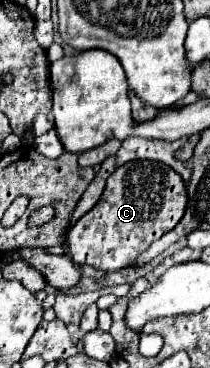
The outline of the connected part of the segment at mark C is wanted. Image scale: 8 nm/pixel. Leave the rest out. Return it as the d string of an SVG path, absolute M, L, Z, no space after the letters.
M153 160L127 162L107 180L99 202L69 230L67 246L75 264L89 264L103 272L121 270L151 242L177 226L187 208L187 188L181 176Z

